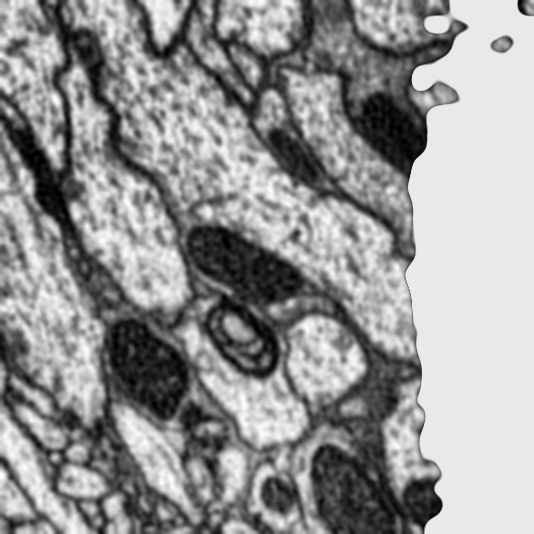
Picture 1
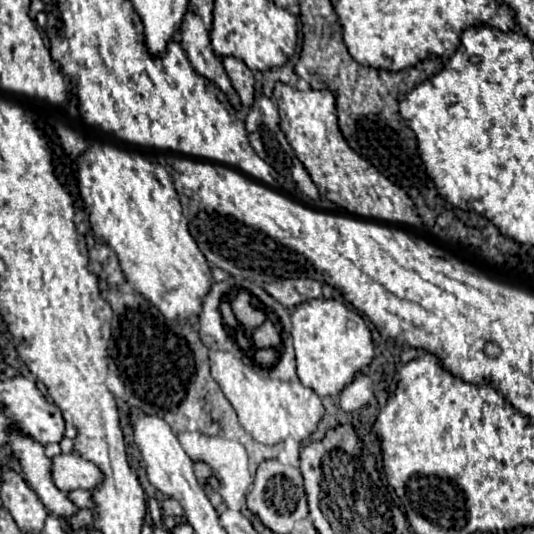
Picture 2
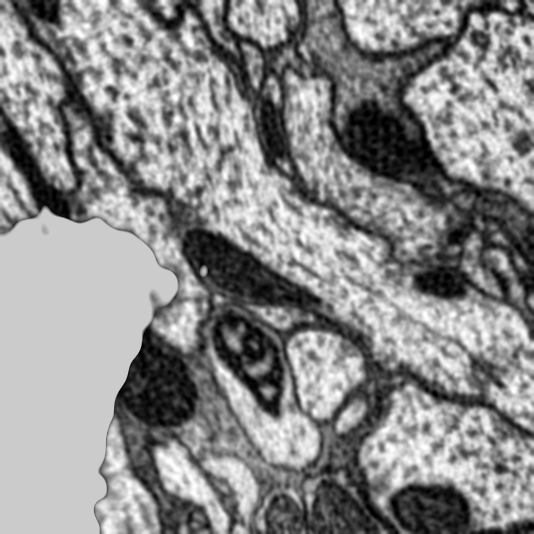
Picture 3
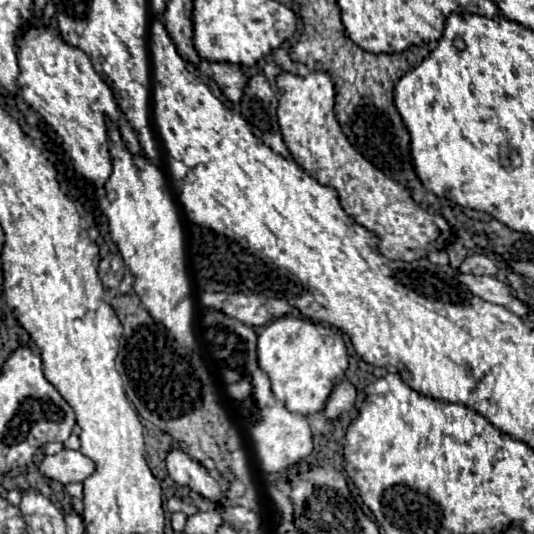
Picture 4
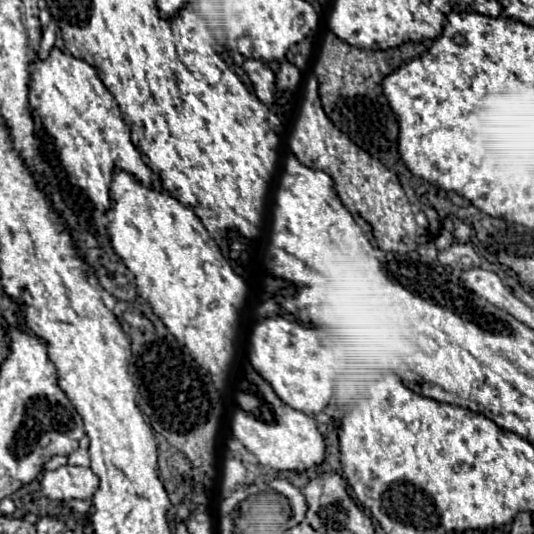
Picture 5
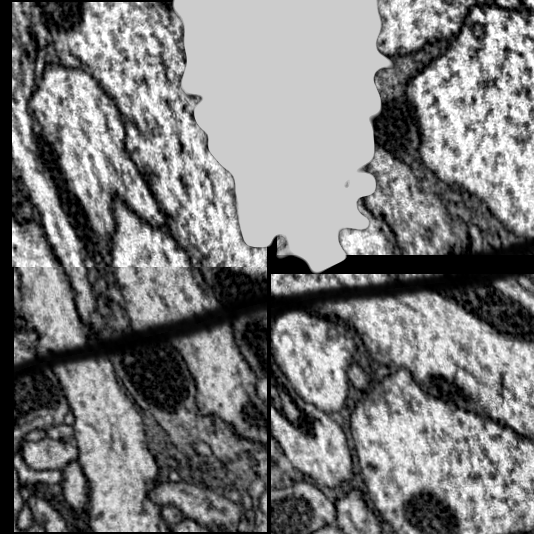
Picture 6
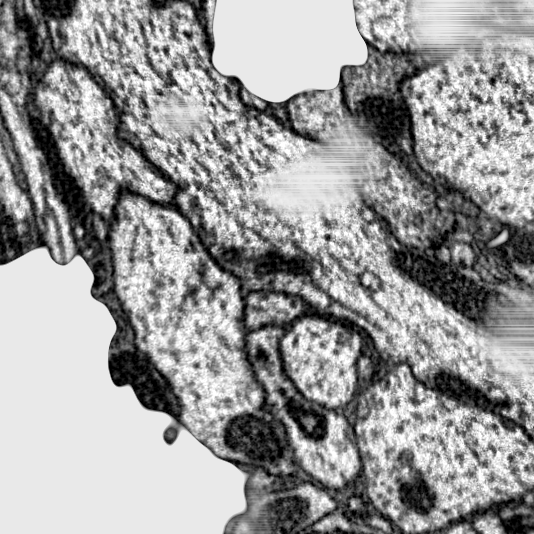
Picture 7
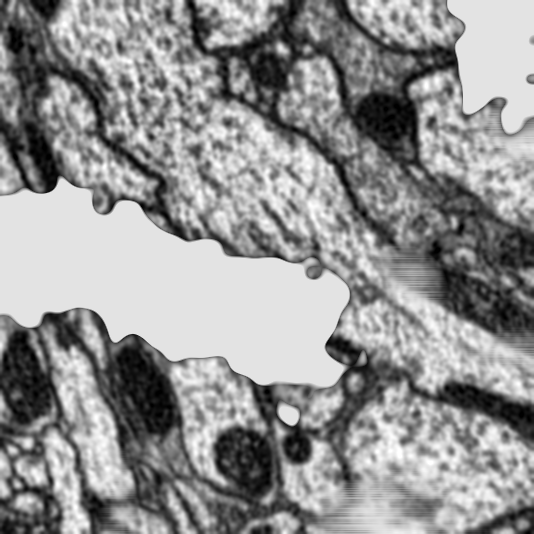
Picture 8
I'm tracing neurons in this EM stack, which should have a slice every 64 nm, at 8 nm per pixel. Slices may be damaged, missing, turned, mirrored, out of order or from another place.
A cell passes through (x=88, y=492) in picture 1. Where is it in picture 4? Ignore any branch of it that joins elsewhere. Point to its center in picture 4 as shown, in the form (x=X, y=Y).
(x=68, y=466)

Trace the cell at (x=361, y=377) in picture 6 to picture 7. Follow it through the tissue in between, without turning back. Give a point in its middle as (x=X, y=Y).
(x=365, y=368)

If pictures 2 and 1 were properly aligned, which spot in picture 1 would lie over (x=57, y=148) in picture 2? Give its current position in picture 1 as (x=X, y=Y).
(x=46, y=177)

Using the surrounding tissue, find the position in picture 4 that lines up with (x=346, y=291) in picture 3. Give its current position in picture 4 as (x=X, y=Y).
(x=330, y=279)

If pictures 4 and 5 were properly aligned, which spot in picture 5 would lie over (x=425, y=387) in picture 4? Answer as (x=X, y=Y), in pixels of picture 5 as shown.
(x=425, y=388)

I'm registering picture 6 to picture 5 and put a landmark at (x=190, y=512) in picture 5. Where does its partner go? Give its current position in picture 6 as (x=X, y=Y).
(x=184, y=486)

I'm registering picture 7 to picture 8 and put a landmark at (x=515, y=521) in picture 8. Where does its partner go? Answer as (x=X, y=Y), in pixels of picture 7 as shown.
(x=490, y=509)

